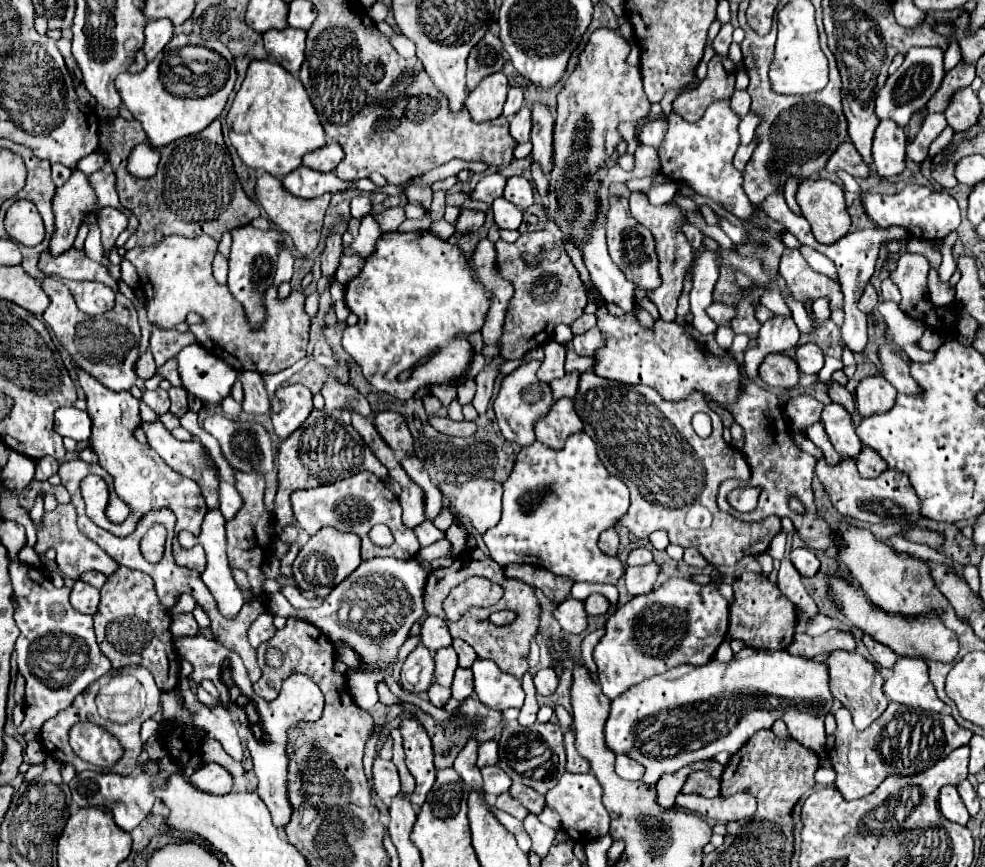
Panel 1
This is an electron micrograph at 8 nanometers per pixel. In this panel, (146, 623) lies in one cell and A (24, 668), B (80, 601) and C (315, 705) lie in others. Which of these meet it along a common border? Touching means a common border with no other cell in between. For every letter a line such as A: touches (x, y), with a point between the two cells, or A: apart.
A: touches (98, 644)
B: touches (99, 601)
C: touches (175, 649)

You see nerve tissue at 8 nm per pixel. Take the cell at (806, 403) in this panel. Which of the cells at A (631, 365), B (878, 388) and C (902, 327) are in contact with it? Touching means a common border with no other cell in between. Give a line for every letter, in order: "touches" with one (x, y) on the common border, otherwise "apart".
A: touches (786, 417)
B: apart
C: apart

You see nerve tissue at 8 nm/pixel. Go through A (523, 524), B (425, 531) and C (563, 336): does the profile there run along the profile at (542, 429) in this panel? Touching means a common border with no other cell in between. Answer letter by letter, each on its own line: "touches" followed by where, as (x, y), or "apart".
A: touches (564, 443)
B: apart
C: apart

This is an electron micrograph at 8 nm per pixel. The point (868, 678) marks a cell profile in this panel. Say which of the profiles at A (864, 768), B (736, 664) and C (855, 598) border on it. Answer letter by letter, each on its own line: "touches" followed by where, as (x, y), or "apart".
A: touches (870, 725)
B: touches (828, 678)
C: apart

